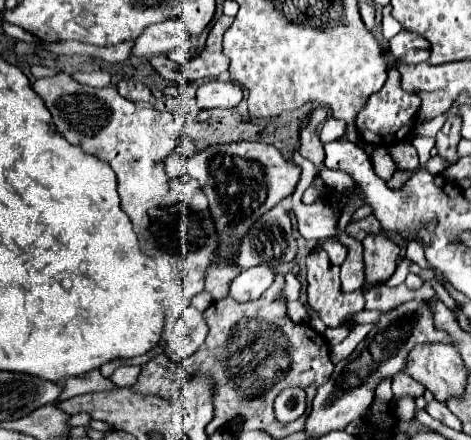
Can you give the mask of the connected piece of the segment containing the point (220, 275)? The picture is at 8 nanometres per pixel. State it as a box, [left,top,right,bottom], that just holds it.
[187,142,301,300]

